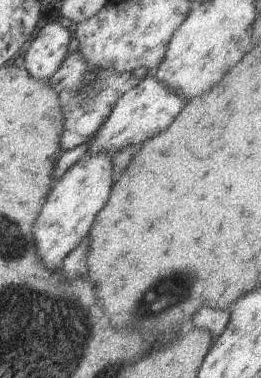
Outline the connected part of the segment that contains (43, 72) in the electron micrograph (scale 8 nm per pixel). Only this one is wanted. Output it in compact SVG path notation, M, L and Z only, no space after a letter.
M49 21L35 32L23 66L35 80L48 82L67 56L69 44L69 31L59 21Z

